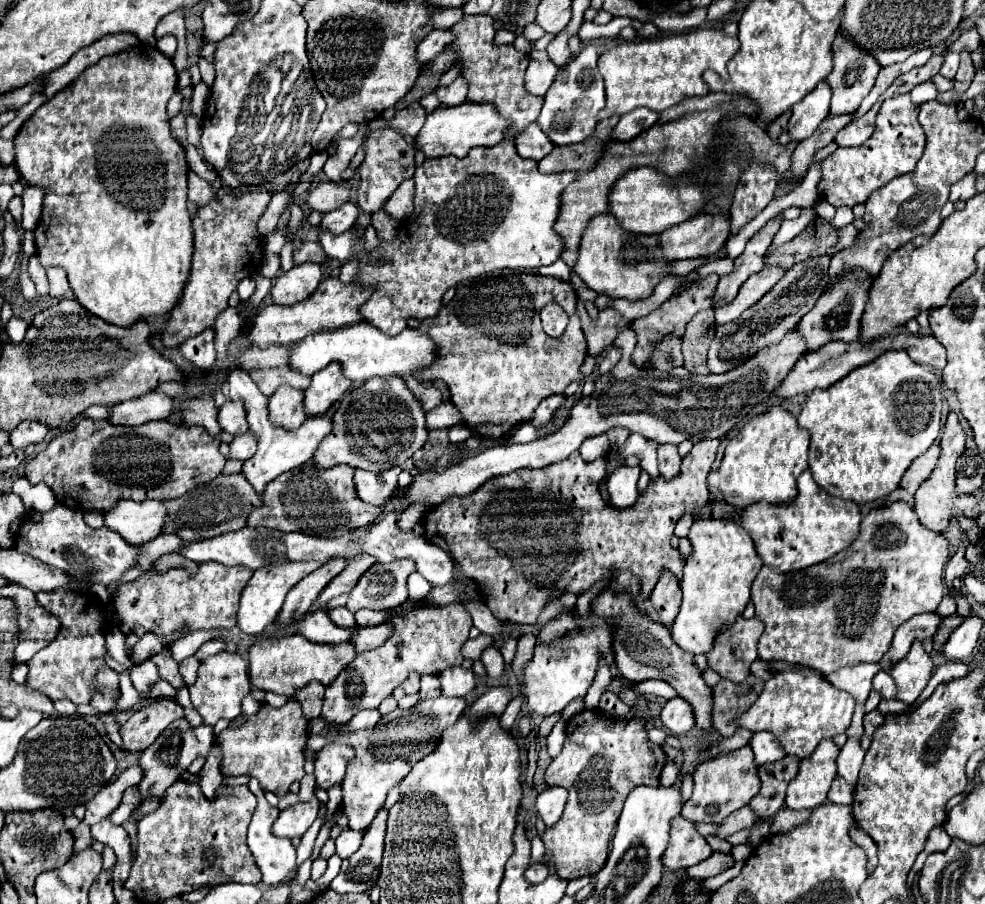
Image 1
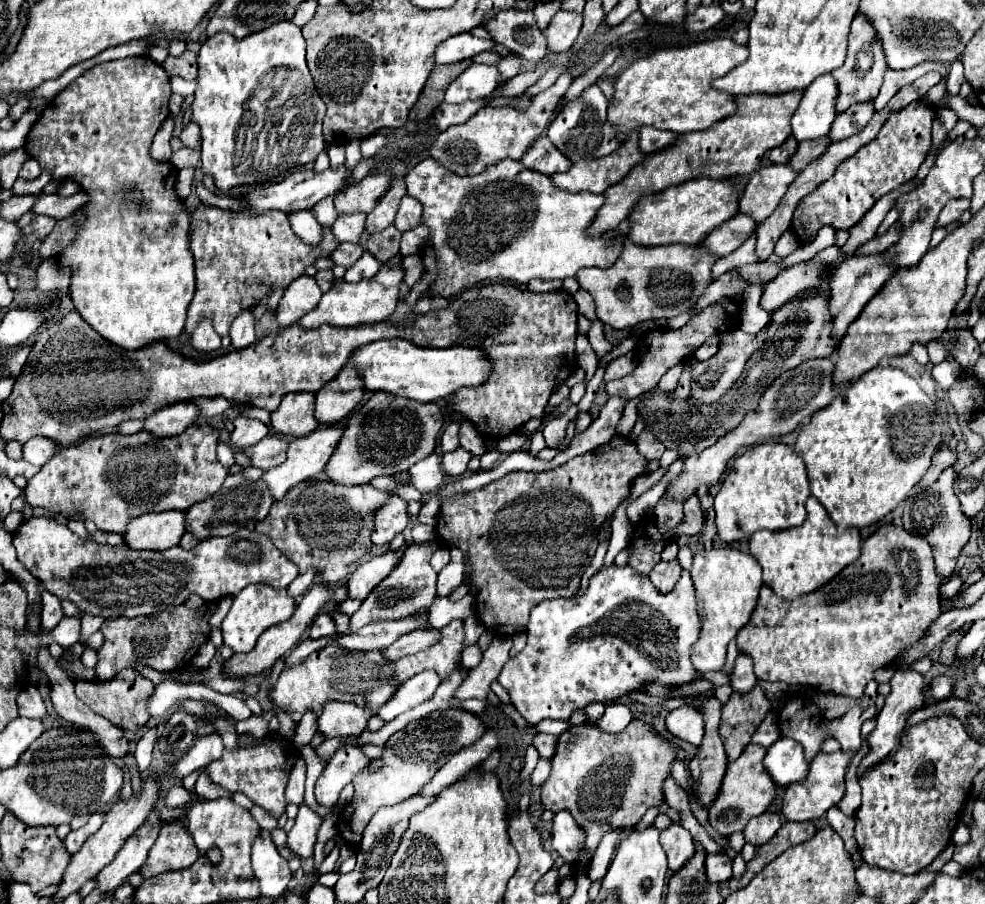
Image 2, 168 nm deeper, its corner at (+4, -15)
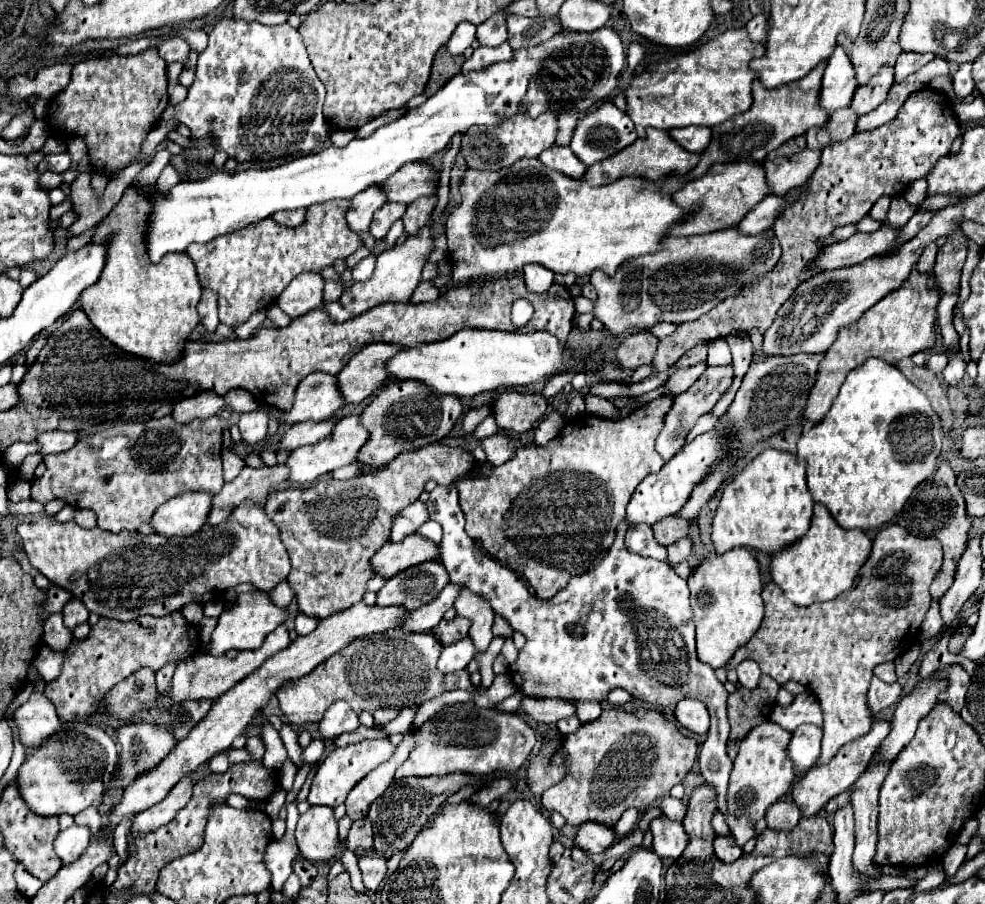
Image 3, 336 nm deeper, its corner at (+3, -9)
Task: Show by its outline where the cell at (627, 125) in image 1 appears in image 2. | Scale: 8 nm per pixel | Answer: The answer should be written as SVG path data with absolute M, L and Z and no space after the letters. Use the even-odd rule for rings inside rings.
M640 127L640 139L638 139L638 147L644 153L652 153L652 151L660 151L664 147L668 147L670 143L674 143L674 131L660 131L654 127Z

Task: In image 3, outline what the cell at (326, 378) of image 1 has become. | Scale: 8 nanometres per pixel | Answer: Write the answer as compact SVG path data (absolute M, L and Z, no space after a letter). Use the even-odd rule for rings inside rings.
M371 343L365 345L345 365L345 369L337 375L339 391L345 403L361 403L389 379L389 373L385 373L385 361L389 361L397 349L403 347L389 343Z

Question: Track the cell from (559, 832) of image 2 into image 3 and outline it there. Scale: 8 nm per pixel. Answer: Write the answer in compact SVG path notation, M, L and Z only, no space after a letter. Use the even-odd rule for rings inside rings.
M583 823L577 831L575 845L589 855L599 855L613 845L613 829L597 823Z

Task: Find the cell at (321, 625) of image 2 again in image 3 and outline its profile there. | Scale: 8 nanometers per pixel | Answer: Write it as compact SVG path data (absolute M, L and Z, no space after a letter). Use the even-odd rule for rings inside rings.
M299 613L295 619L295 631L297 631L297 635L309 635L317 627L317 623L319 623L319 619Z

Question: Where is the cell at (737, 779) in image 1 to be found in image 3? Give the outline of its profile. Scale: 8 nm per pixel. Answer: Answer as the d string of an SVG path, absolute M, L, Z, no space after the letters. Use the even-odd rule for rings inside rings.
M763 721L757 725L745 741L741 741L739 755L733 763L731 781L729 781L729 793L727 793L727 805L729 813L735 817L749 817L751 821L759 821L765 817L769 805L779 801L789 789L795 779L793 761L789 761L785 749L789 745L791 731L783 729L781 725L773 721Z

